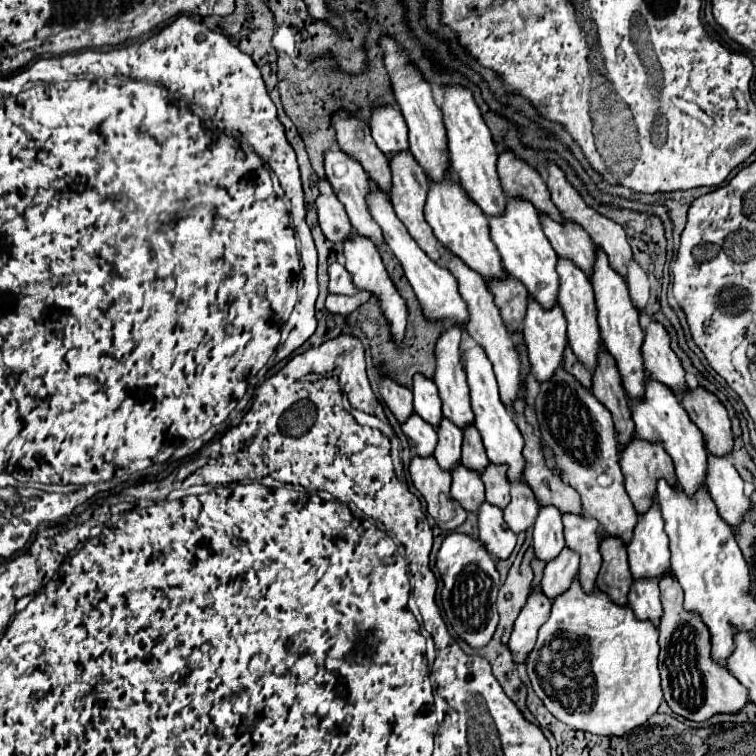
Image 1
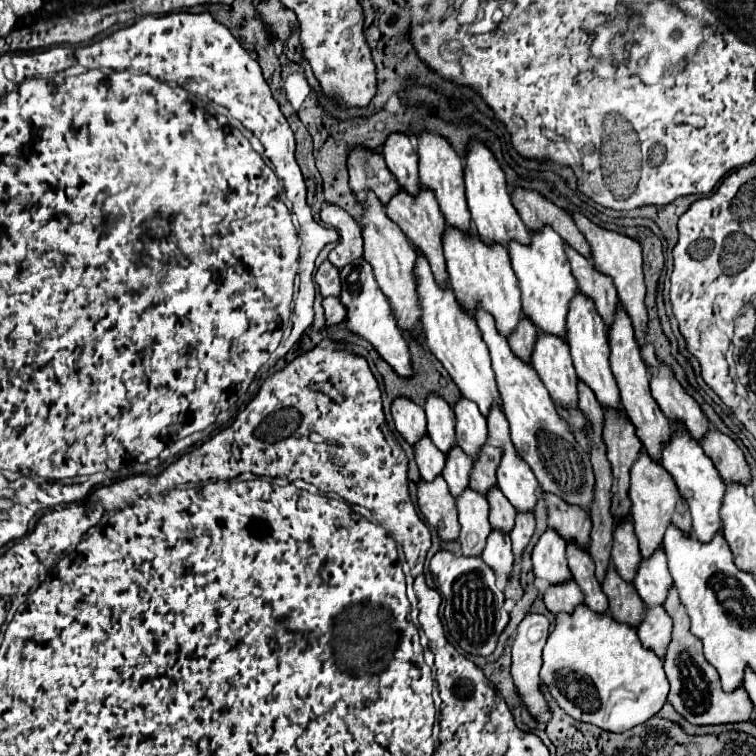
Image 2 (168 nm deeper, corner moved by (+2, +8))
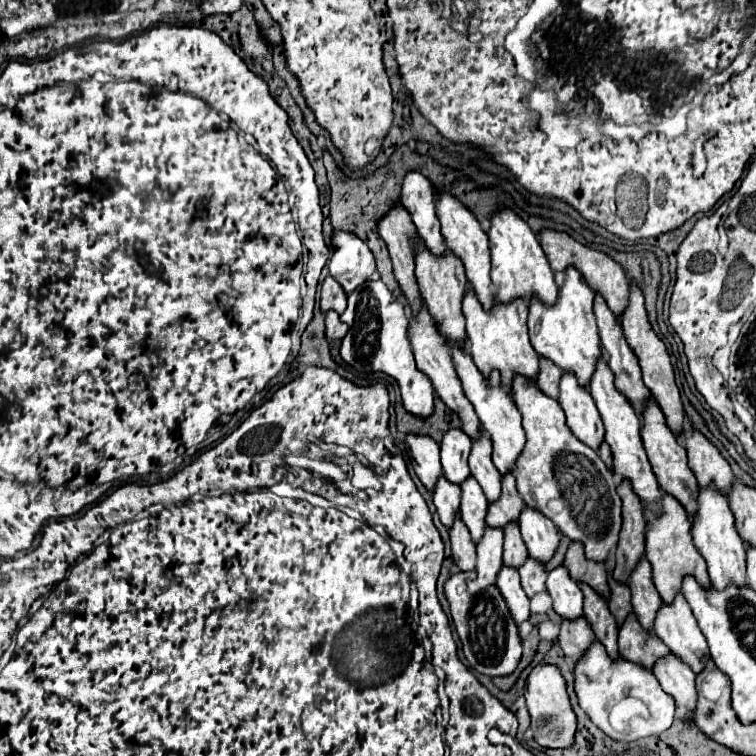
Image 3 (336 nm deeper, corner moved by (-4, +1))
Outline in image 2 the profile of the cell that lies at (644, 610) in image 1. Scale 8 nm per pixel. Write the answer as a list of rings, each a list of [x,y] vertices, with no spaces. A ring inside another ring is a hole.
[[[645,604],[645,612],[643,612],[643,618],[637,626],[637,634],[643,642],[643,646],[649,646],[653,652],[659,654],[659,658],[663,658],[665,646],[669,644],[671,618],[661,604],[659,606]]]

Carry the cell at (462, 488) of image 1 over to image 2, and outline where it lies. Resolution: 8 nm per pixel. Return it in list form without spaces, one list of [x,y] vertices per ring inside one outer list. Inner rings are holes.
[[[465,488],[455,498],[457,510],[459,510],[459,522],[461,522],[461,534],[459,542],[465,556],[481,554],[485,546],[485,538],[489,536],[491,524],[487,520],[489,516],[489,504],[487,500],[475,492],[473,488]]]

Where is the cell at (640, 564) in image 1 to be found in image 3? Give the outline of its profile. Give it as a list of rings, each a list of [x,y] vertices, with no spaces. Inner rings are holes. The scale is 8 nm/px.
[[[681,593],[671,605],[663,605],[659,609],[655,619],[655,635],[671,649],[671,653],[689,665],[695,675],[705,669],[711,653],[703,633],[697,627],[691,607]]]

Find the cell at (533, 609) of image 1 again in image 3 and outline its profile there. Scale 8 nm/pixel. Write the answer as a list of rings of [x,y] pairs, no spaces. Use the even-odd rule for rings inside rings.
[[[539,665],[531,671],[525,685],[527,709],[531,713],[531,731],[535,741],[543,749],[569,749],[575,743],[577,717],[569,703],[569,695],[565,691],[565,679],[561,677],[555,665]]]

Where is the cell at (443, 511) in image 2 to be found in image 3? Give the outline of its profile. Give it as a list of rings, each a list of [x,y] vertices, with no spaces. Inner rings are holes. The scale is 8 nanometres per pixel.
[[[455,521],[455,525],[449,529],[451,535],[451,549],[453,549],[453,563],[459,567],[459,571],[475,571],[475,543],[471,541],[469,529]]]

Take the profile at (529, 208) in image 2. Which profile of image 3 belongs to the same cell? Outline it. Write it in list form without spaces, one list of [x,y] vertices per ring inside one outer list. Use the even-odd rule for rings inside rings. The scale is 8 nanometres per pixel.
[[[547,229],[547,231],[541,231],[539,241],[541,241],[541,247],[543,247],[543,251],[545,251],[547,259],[549,259],[549,265],[551,265],[551,269],[555,273],[563,273],[567,267],[575,267],[581,273],[581,277],[587,281],[587,285],[605,299],[609,309],[615,313],[617,321],[621,319],[623,311],[629,305],[629,277],[627,277],[625,269],[617,261],[613,261],[605,253],[583,247],[573,237],[569,237],[567,233],[557,233],[557,231]]]

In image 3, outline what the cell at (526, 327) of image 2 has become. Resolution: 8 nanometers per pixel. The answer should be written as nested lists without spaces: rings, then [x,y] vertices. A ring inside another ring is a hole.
[[[541,357],[541,371],[537,377],[537,387],[551,399],[559,399],[559,379],[561,369],[557,365],[551,365],[545,357]]]

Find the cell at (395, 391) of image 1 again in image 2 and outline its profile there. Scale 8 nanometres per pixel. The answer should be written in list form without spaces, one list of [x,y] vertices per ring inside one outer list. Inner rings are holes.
[[[395,398],[391,404],[391,414],[395,420],[397,432],[409,442],[417,442],[423,434],[427,434],[427,420],[425,412],[419,404],[415,404],[409,398]]]

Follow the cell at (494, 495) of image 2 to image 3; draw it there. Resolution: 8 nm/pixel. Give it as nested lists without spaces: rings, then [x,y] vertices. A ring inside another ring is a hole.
[[[511,525],[511,529],[505,531],[503,565],[513,567],[513,569],[519,569],[527,561],[527,557],[529,557],[529,553],[527,553],[527,547],[525,547],[525,543],[521,539],[519,527],[517,525]]]

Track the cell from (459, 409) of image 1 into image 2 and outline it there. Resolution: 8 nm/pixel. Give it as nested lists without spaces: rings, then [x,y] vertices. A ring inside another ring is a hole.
[[[459,396],[453,406],[457,446],[461,446],[471,458],[477,458],[477,450],[487,440],[487,422],[475,402]]]

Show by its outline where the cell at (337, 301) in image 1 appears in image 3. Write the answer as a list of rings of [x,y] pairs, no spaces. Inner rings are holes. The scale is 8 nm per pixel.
[[[335,311],[325,313],[325,335],[327,339],[341,339],[347,333],[347,325],[341,323],[339,315]]]

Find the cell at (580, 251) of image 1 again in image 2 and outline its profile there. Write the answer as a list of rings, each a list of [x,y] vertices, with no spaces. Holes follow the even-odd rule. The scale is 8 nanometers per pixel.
[[[565,244],[565,254],[569,258],[573,276],[577,278],[579,290],[585,292],[585,296],[589,296],[595,302],[605,326],[609,326],[617,304],[617,290],[613,286],[613,280],[607,274],[599,272],[589,258],[573,250],[569,244]]]

